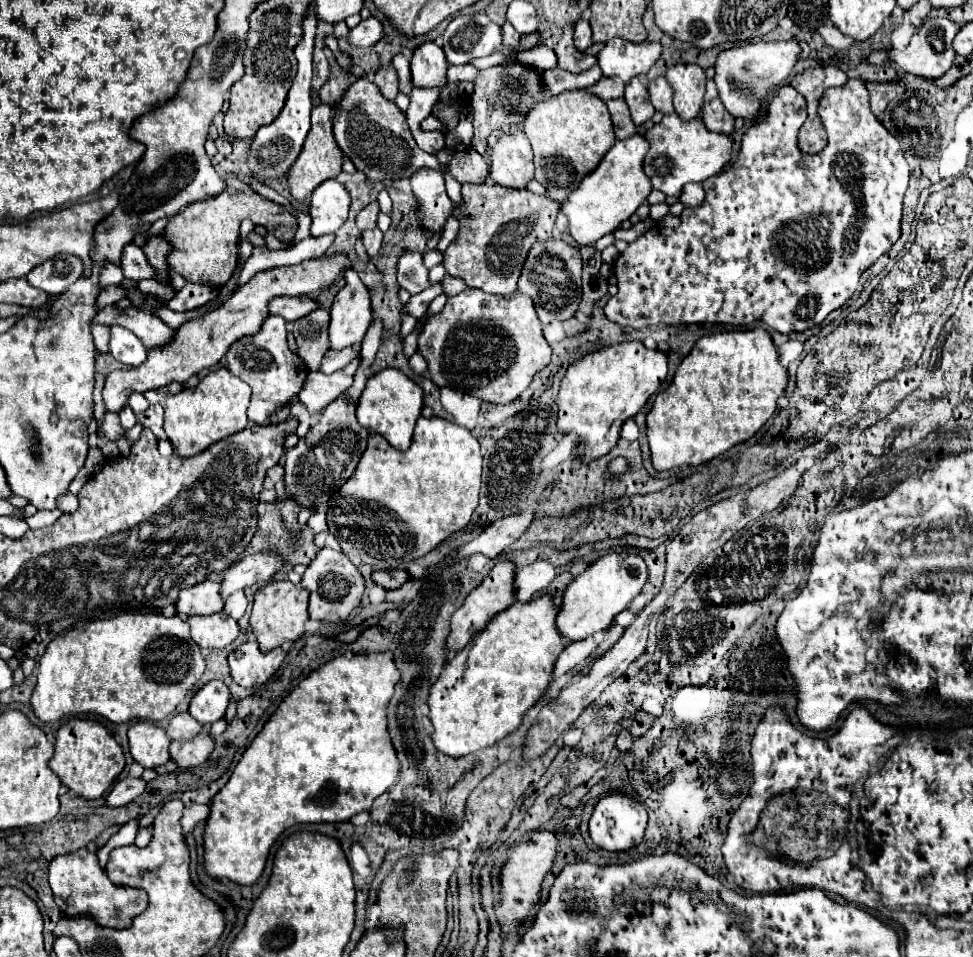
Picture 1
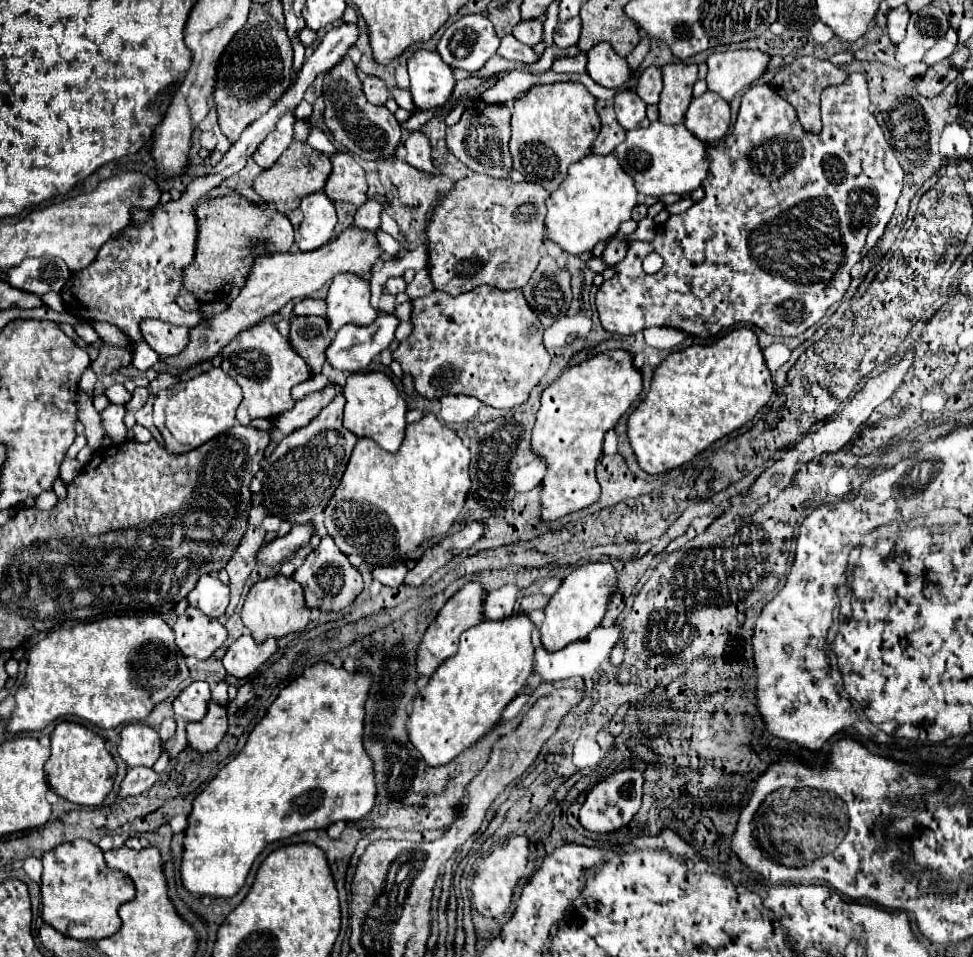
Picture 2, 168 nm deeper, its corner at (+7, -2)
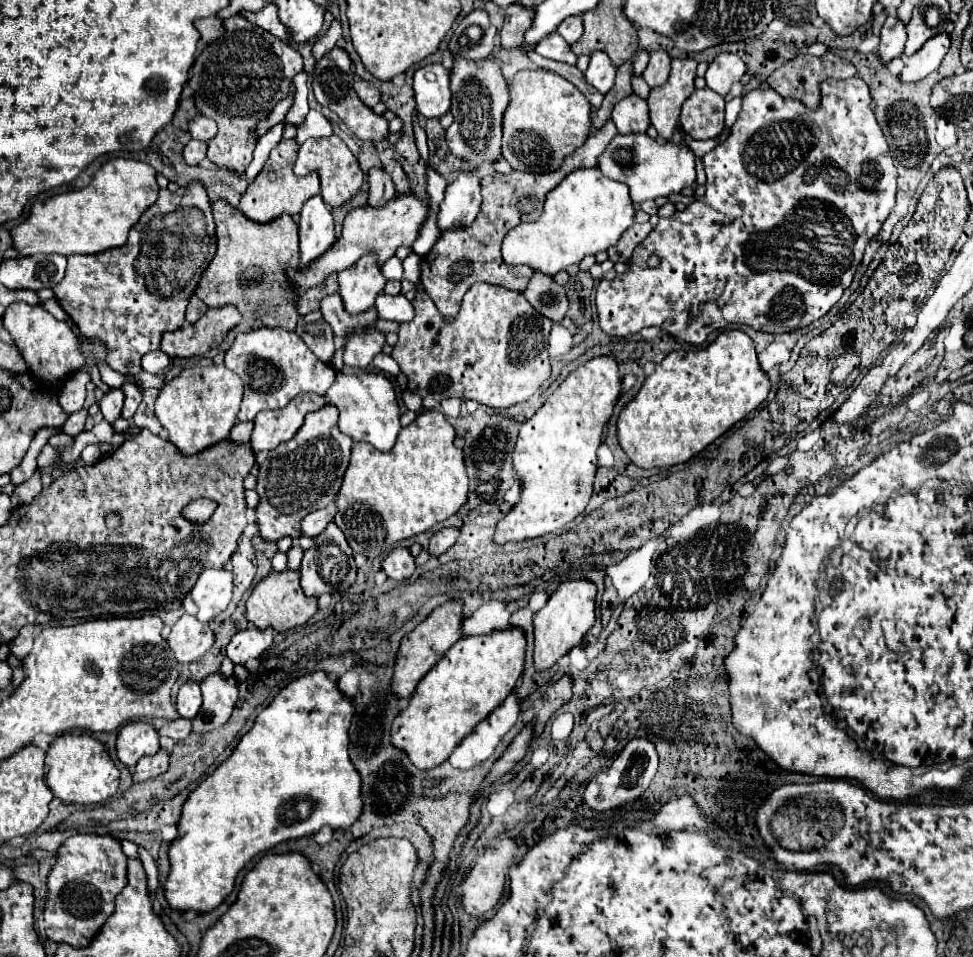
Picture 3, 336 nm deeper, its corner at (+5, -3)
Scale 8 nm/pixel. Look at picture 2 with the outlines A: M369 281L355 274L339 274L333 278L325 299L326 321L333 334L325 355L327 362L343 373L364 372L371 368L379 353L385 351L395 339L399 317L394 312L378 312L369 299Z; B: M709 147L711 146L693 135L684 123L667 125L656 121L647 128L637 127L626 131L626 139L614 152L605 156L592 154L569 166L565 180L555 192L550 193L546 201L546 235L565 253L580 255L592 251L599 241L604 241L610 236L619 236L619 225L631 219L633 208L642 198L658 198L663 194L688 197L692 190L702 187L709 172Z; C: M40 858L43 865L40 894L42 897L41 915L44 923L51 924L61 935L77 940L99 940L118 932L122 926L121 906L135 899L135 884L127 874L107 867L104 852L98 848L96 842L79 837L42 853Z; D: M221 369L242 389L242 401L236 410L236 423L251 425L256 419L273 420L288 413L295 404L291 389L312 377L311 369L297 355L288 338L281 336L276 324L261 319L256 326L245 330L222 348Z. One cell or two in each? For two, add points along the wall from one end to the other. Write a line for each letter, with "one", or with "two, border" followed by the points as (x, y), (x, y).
A: two, border (379, 312), (372, 322), (367, 325), (348, 323), (333, 334)
B: two, border (614, 152), (622, 169), (633, 180), (634, 187), (641, 198)
C: one
D: one

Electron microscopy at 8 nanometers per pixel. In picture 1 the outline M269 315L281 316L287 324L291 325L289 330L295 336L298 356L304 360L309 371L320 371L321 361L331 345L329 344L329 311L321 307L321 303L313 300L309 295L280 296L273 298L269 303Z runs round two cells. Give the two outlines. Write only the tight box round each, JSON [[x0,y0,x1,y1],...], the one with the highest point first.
[[269,295,321,325],[289,307,330,372]]

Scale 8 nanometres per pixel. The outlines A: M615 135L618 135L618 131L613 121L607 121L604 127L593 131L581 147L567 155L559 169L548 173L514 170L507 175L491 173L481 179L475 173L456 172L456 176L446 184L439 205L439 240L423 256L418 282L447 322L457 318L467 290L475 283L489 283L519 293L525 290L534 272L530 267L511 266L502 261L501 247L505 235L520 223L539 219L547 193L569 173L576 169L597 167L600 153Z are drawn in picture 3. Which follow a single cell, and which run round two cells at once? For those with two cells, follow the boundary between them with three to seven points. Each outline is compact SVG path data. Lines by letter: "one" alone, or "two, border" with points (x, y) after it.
A: two, border (482, 179), (479, 190), (481, 204), (472, 223), (457, 229), (447, 230), (440, 234)

